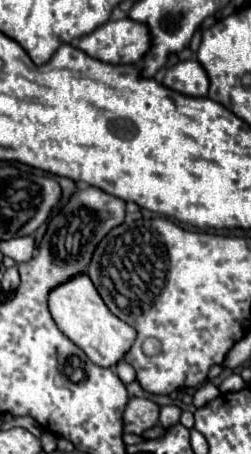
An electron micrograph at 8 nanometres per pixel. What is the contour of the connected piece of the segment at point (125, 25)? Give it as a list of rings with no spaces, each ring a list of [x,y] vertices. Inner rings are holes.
[[[125,16],[81,36],[77,48],[109,64],[139,64],[151,48],[151,32],[147,24]]]

